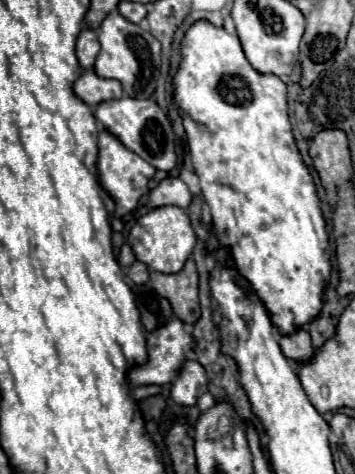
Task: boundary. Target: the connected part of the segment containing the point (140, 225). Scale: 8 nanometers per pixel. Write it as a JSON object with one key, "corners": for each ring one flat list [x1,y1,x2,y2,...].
{"corners":[[158,207,136,221,136,225,130,229,128,243,130,243,136,259,146,263,150,269,160,271,160,273,178,273,184,267,188,255,192,253,192,249,196,245,196,233,194,233,184,209]]}

